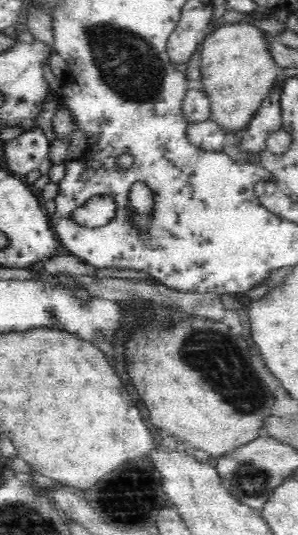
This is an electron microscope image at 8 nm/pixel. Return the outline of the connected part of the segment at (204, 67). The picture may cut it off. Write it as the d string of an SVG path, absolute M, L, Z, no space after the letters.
M248 21L221 23L201 44L199 85L210 99L210 119L216 121L226 134L235 136L244 132L280 73L262 32Z

